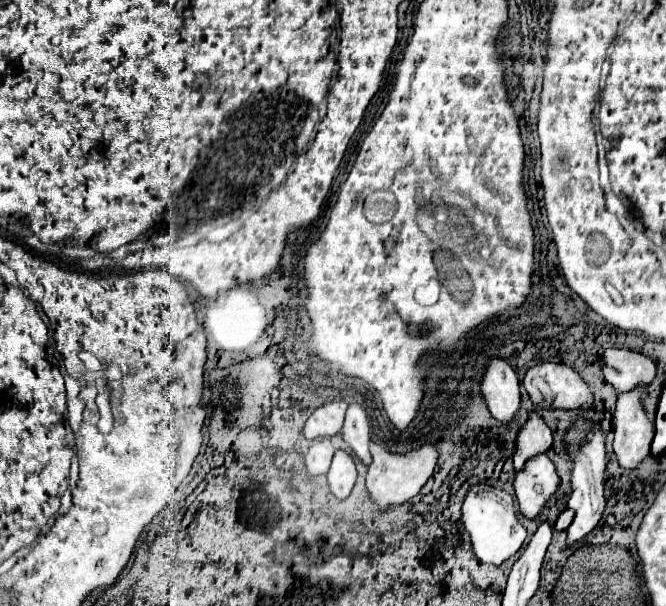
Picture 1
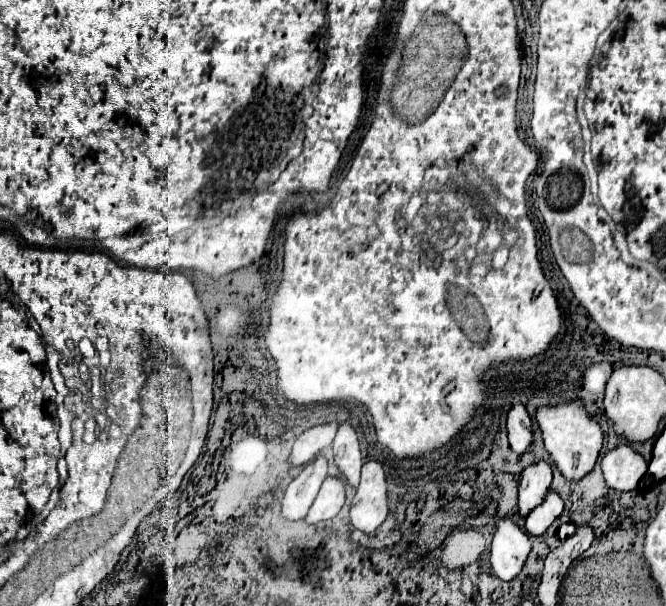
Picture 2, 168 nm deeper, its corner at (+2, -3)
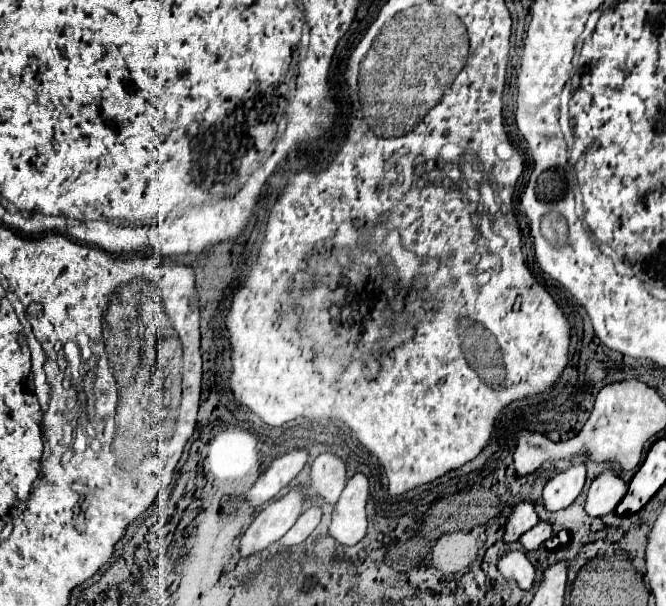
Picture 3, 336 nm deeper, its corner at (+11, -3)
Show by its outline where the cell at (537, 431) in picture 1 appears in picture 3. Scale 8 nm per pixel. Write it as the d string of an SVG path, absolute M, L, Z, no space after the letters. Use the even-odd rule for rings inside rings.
M531 499L519 501L507 517L503 541L505 543L517 541L521 537L521 533L525 533L533 525L537 525L537 521L539 521L539 517L537 517L537 511L535 511L535 501L531 501Z

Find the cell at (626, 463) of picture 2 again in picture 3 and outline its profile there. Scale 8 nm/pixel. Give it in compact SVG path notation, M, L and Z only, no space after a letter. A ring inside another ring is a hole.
M605 465L603 473L597 475L587 493L585 511L591 517L603 517L611 513L619 501L625 497L629 483L609 465Z

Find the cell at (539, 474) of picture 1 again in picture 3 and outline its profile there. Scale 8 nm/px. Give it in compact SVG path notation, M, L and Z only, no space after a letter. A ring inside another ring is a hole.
M539 521L537 527L531 527L529 531L525 531L525 535L521 535L521 543L527 551L535 551L539 545L543 545L549 537L551 537L553 529L549 525L549 521Z

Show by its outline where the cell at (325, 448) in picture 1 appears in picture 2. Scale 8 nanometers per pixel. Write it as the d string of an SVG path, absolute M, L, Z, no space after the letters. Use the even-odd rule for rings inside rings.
M322 455L318 459L314 459L314 463L310 463L310 467L304 467L288 485L284 499L282 499L280 515L288 521L304 519L310 505L314 503L314 499L318 495L322 481L326 479L326 473L328 473L328 463Z

